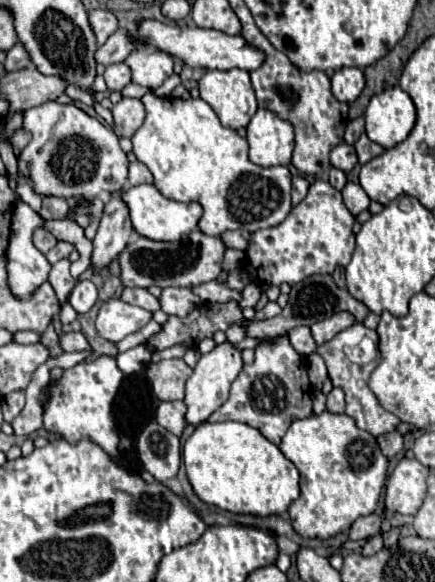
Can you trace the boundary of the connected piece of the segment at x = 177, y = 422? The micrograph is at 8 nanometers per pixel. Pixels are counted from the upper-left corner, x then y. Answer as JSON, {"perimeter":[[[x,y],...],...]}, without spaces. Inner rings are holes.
{"perimeter":[[[175,400],[175,402],[159,402],[155,420],[167,428],[169,432],[173,432],[175,436],[181,436],[183,428],[185,428],[185,404]]]}

